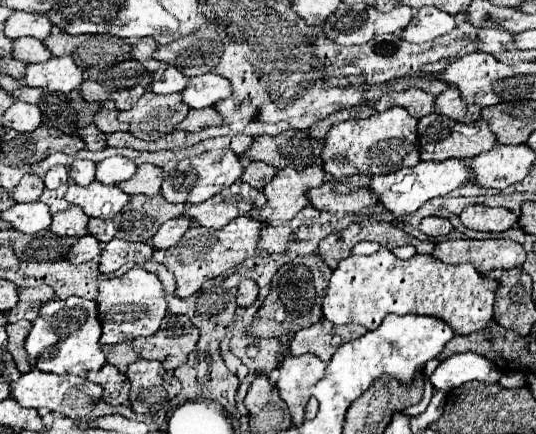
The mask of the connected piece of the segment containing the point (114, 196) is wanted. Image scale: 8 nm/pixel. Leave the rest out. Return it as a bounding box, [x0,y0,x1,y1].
[65,181,131,219]

